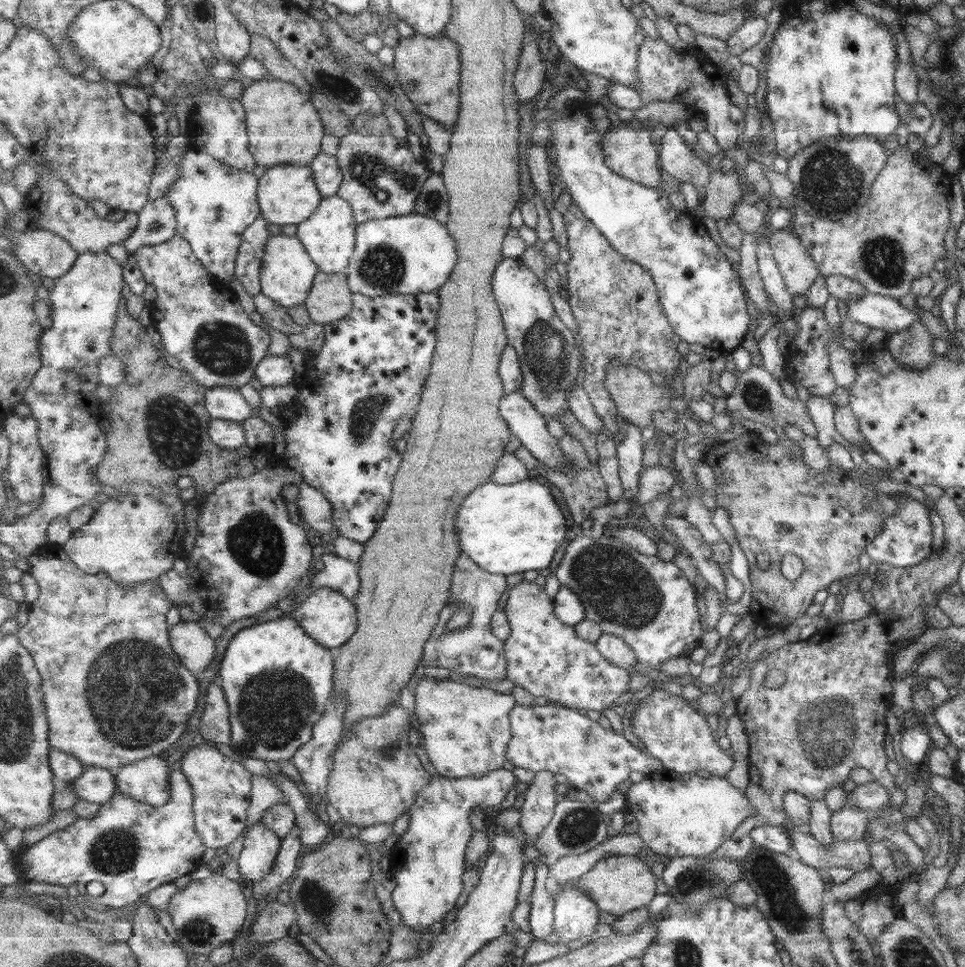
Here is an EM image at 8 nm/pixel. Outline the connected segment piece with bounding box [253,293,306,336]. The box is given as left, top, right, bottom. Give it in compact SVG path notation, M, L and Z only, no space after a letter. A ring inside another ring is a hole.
M257 294L253 298L258 313L269 327L275 328L287 336L301 334L306 329L306 326L294 321L294 318L288 313L287 307L281 306L266 294Z

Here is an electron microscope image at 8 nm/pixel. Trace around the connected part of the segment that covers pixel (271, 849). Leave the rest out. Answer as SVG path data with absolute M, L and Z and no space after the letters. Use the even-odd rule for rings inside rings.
M263 819L254 824L245 837L243 850L237 859L242 877L246 876L246 879L251 882L250 884L261 882L264 876L267 876L272 871L271 869L273 869L275 860L280 854L282 844L283 838L270 828L268 824L265 824Z

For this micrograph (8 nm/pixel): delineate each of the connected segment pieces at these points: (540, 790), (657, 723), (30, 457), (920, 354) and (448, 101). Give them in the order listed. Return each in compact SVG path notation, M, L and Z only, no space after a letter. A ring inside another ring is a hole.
M539 771L535 773L526 789L520 804L521 819L519 822L529 845L534 846L540 832L549 826L554 817L560 799L555 792L557 786L557 779L553 772Z
M654 689L642 699L634 713L633 732L643 741L650 754L664 762L665 769L679 774L706 770L713 777L723 777L731 768L731 758L717 748L701 713L680 695Z
M9 415L2 426L12 441L11 457L7 472L7 480L10 489L16 500L21 503L32 503L41 501L44 498L44 478L43 461L44 452L40 445L40 426L39 421L32 416L19 417L18 415Z
M918 319L909 328L885 339L886 350L895 362L912 370L922 370L931 362L933 335L927 332L924 325Z
M417 33L412 37L401 37L399 46L394 48L393 62L399 80L405 85L409 99L421 114L439 121L453 130L460 120L461 59L460 45L445 34L436 37Z

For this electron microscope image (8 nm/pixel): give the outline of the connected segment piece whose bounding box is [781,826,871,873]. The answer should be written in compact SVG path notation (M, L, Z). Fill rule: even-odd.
M781 827L790 838L790 845L797 852L798 860L815 870L824 873L830 868L843 867L855 873L871 868L867 845L862 839L819 844L805 828Z

